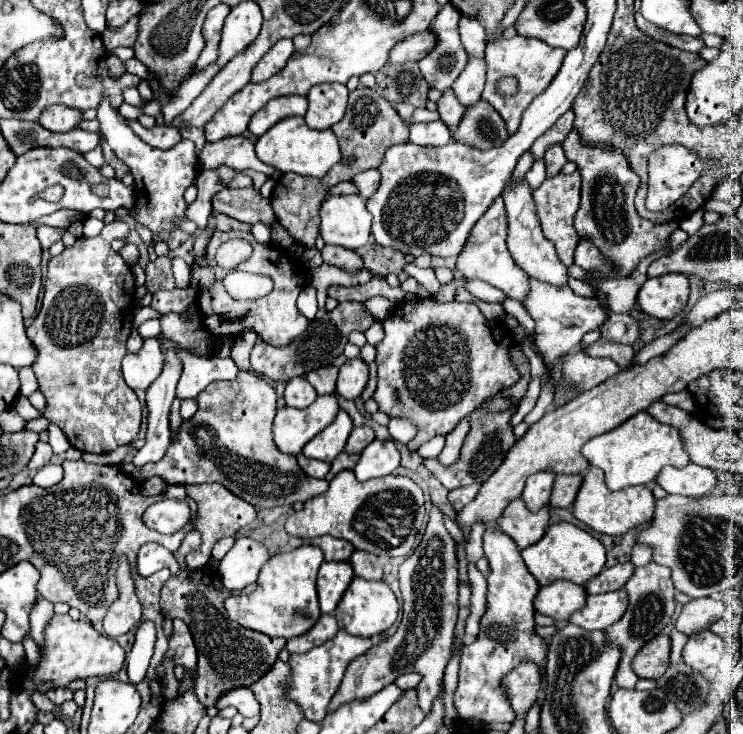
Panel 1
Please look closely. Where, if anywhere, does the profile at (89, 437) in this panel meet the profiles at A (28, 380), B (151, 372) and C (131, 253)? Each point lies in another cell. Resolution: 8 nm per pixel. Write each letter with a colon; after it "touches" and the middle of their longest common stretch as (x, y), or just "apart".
A: touches (36, 377)
B: touches (123, 375)
C: touches (124, 260)

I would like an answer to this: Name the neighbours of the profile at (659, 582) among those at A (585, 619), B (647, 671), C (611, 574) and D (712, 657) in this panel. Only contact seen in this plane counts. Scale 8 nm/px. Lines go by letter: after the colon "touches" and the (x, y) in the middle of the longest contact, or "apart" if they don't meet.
A: touches (624, 612)
B: touches (638, 652)
C: touches (630, 578)
D: apart

